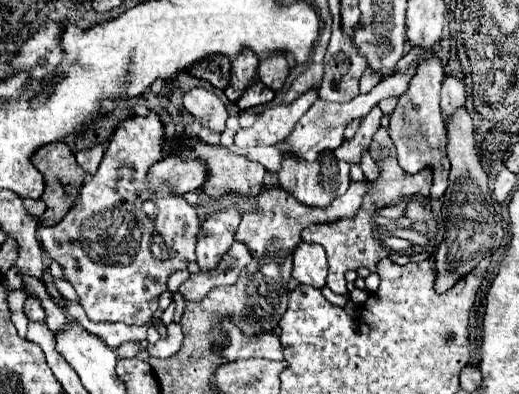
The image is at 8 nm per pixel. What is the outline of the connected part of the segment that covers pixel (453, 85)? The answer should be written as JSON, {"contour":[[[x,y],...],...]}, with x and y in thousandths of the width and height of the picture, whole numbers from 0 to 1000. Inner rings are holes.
{"contour":[[[857,193],[850,223],[850,279],[857,294],[896,264],[896,213],[881,193]]]}

